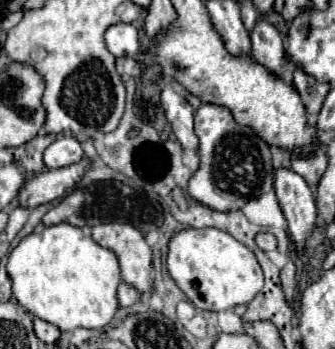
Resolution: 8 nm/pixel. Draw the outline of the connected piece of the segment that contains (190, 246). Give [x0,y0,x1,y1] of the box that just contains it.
[167,227,263,311]

